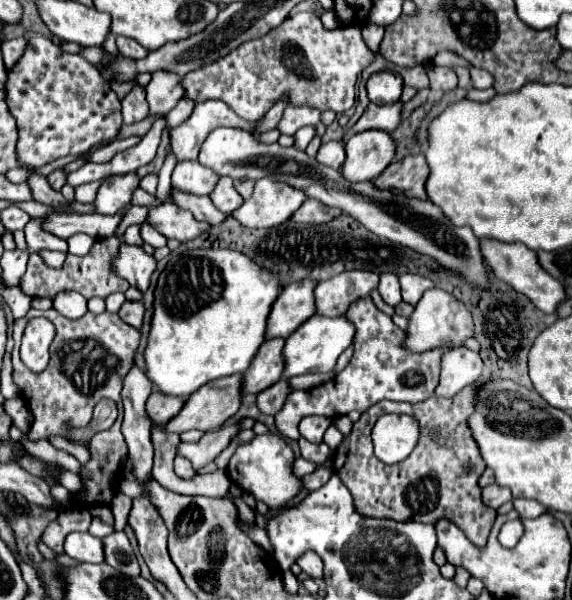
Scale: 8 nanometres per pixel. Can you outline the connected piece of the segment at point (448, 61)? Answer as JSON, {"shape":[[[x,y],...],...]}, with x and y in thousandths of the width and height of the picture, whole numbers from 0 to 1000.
{"shape":[[[769,85],[762,88],[762,95],[755,98],[759,108],[776,108],[776,112],[794,112],[794,108],[811,108],[811,112],[822,112],[822,105],[815,98],[804,98],[797,95],[794,88],[783,88],[783,85]]]}

